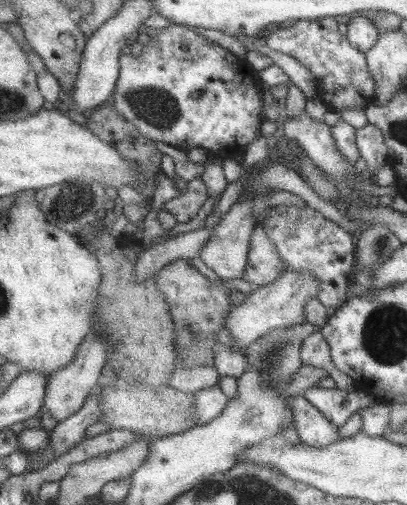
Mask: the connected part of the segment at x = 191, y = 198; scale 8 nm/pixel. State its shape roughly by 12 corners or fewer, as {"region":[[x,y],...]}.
{"region":[[198,177],[164,208],[178,224],[188,222],[207,198]]}

